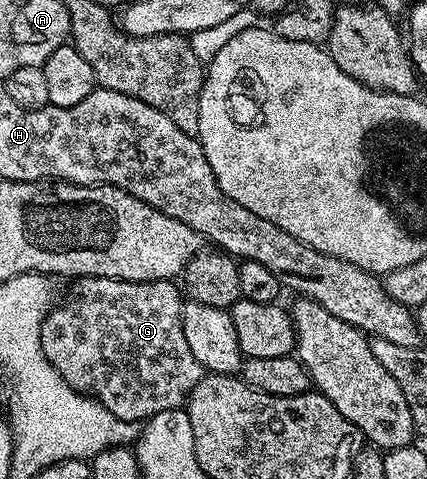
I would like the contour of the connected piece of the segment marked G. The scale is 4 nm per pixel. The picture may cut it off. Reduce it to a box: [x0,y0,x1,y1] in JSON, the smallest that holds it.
[39,277,205,422]

